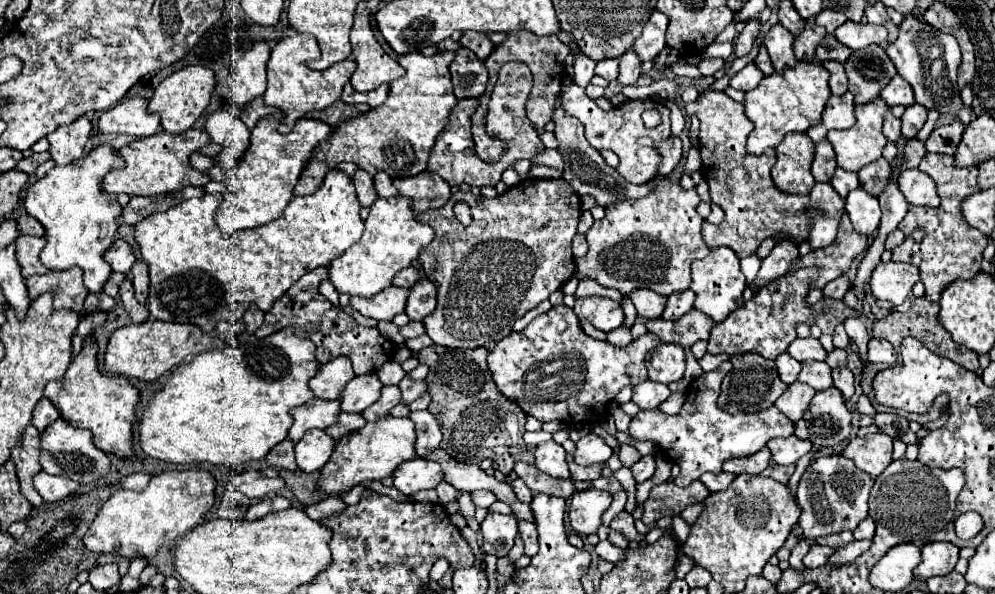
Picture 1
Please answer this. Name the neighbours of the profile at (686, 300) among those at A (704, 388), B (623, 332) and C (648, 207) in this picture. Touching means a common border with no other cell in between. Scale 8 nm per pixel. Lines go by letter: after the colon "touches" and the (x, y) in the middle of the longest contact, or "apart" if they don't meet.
A: apart
B: apart
C: touches (677, 291)

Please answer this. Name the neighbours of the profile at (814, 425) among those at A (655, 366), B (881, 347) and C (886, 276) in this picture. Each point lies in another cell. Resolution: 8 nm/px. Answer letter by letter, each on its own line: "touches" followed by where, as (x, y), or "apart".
A: apart
B: apart
C: apart

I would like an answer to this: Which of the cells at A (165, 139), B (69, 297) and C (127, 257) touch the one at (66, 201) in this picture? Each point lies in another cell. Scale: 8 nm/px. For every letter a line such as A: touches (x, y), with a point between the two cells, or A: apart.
A: touches (109, 172)
B: touches (81, 271)
C: touches (104, 253)

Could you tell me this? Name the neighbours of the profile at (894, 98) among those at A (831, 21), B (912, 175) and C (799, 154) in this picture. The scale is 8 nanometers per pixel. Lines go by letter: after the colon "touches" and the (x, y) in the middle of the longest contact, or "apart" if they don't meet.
A: apart
B: apart
C: apart

